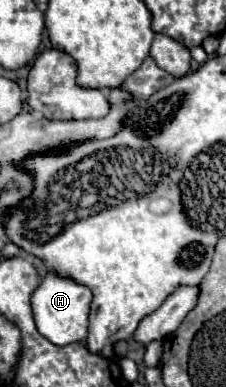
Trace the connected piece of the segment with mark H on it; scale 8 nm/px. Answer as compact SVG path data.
M47 272L47 276L39 282L31 298L33 314L37 330L57 346L65 346L71 342L81 342L87 338L87 324L89 324L89 304L91 304L91 290L83 284L77 284L71 278L63 278L55 272Z

